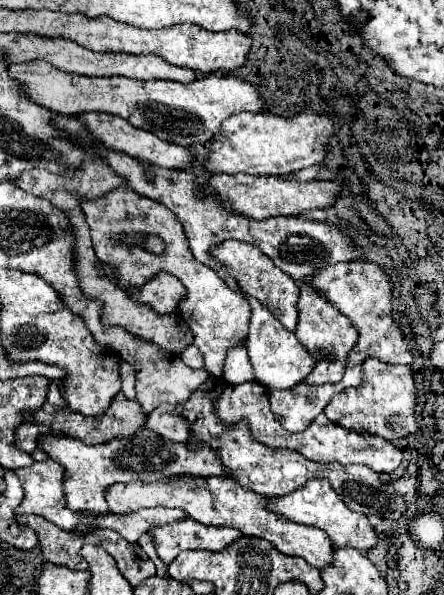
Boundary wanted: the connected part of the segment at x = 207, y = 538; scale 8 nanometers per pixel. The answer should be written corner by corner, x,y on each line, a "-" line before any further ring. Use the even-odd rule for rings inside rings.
183,518
167,526
155,526
147,532
153,538
157,554
165,564
169,564
183,550
221,550
241,536
235,528
217,528
195,522
193,518

